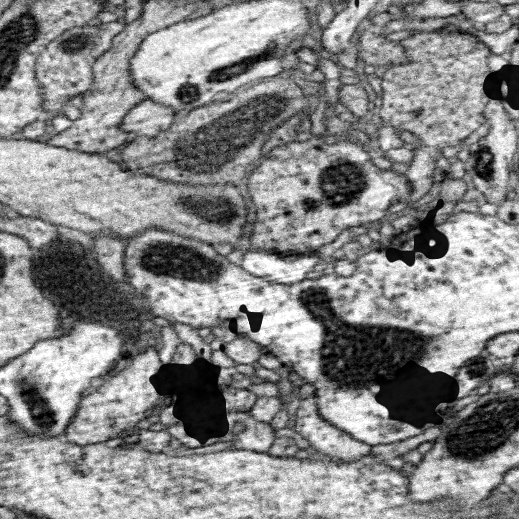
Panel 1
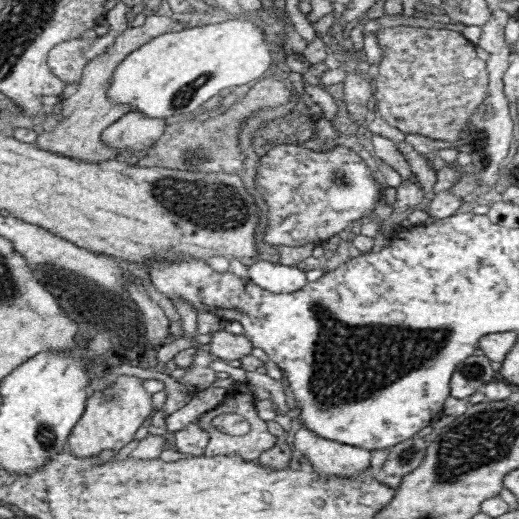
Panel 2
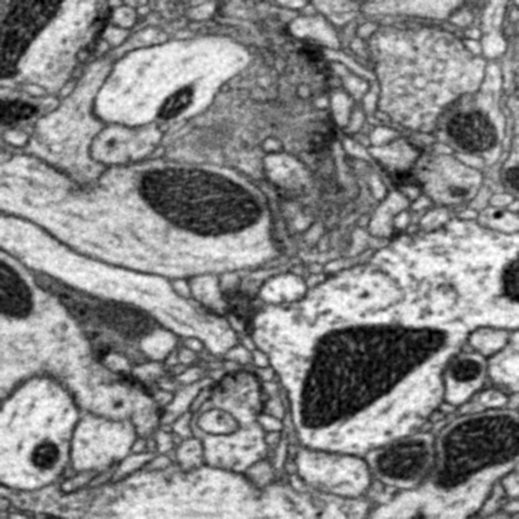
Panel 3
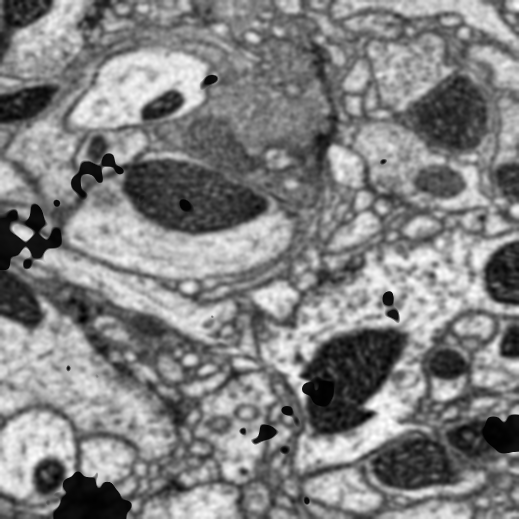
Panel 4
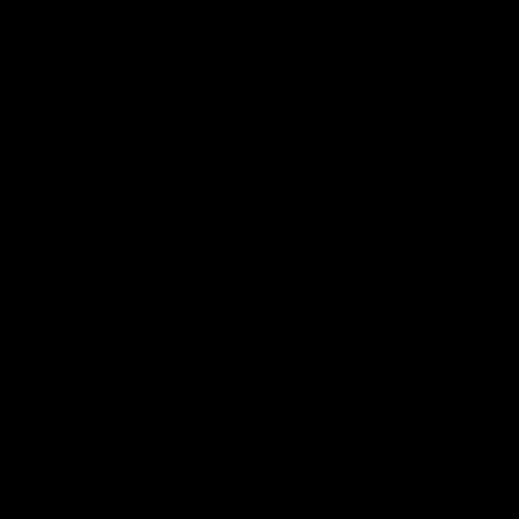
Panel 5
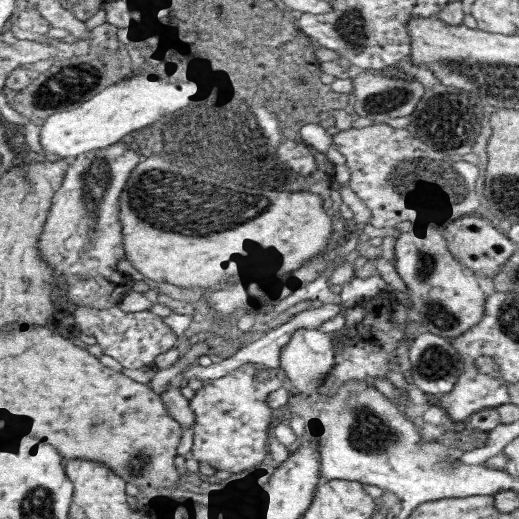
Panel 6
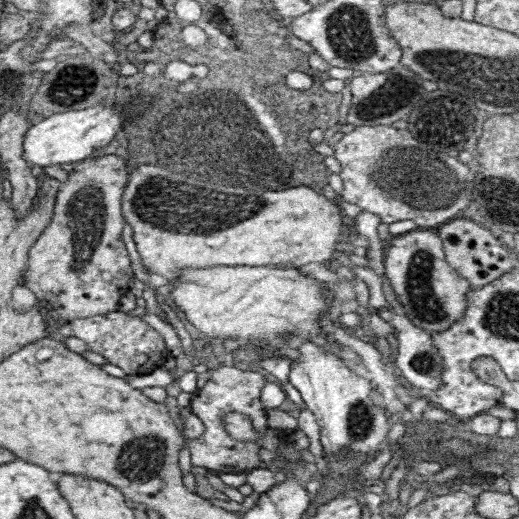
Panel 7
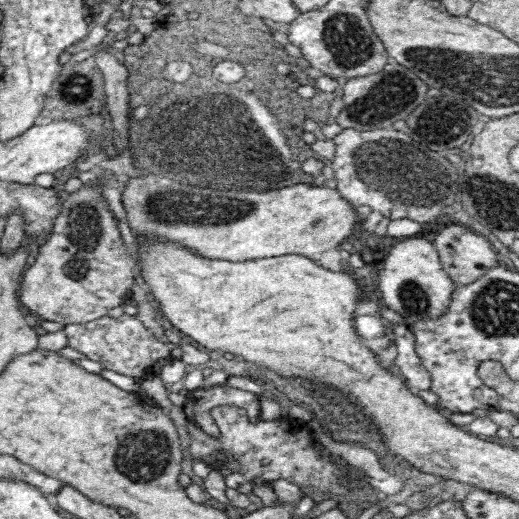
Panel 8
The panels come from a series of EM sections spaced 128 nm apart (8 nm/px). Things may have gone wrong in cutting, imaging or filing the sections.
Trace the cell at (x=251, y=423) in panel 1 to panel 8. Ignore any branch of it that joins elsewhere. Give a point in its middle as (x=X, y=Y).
(x=199, y=403)

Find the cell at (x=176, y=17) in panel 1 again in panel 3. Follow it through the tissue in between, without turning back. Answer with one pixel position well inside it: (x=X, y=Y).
(x=63, y=139)

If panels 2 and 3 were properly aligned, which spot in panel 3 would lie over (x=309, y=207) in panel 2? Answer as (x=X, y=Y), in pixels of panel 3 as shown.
(x=309, y=207)

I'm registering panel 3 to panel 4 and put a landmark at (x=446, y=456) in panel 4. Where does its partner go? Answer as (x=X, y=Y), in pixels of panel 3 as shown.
(x=439, y=452)

